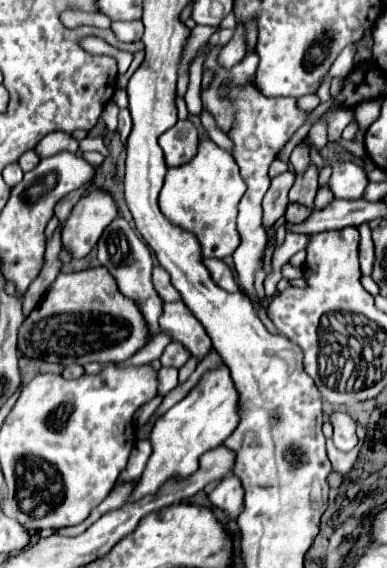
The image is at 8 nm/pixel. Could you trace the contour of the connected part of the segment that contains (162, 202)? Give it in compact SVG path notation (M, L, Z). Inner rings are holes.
M211 139L199 141L197 155L187 163L169 169L165 185L159 195L159 207L169 221L197 235L203 257L225 259L233 255L233 249L241 243L237 233L237 203L245 193L245 183L239 175L233 157L215 145Z

